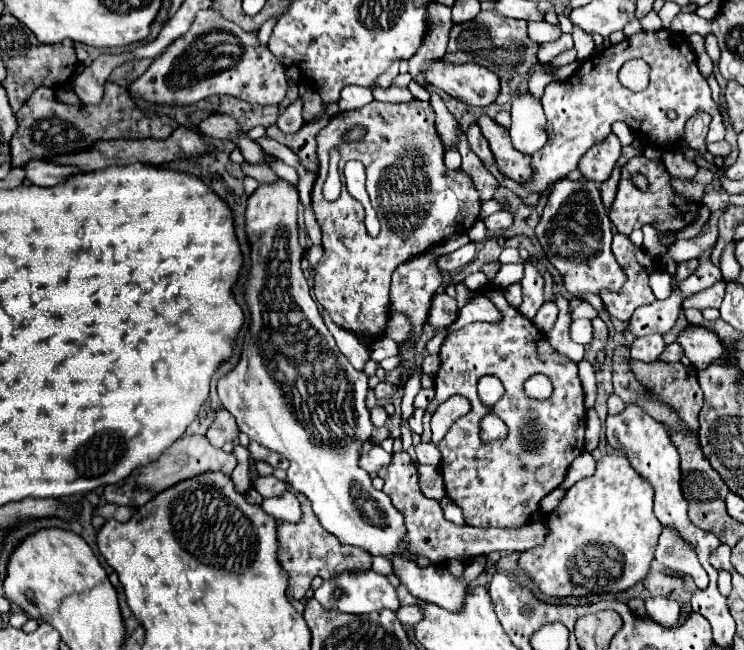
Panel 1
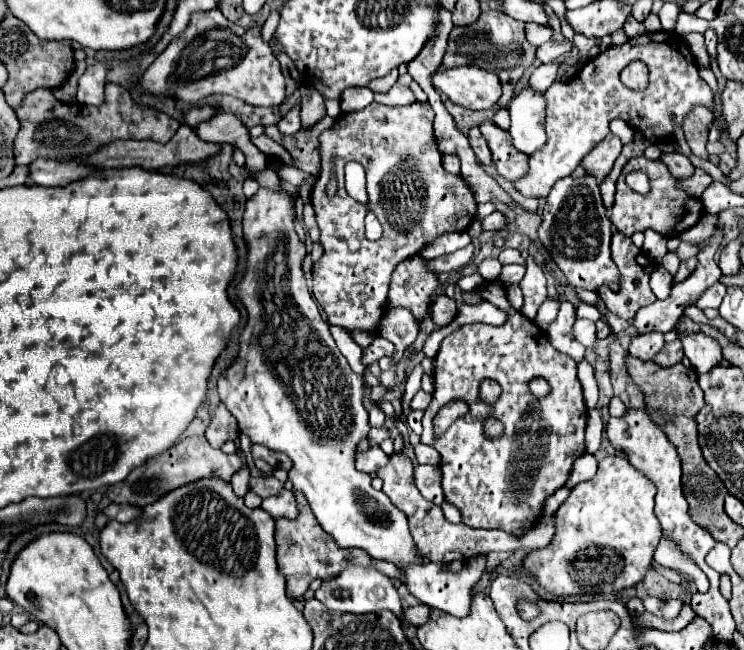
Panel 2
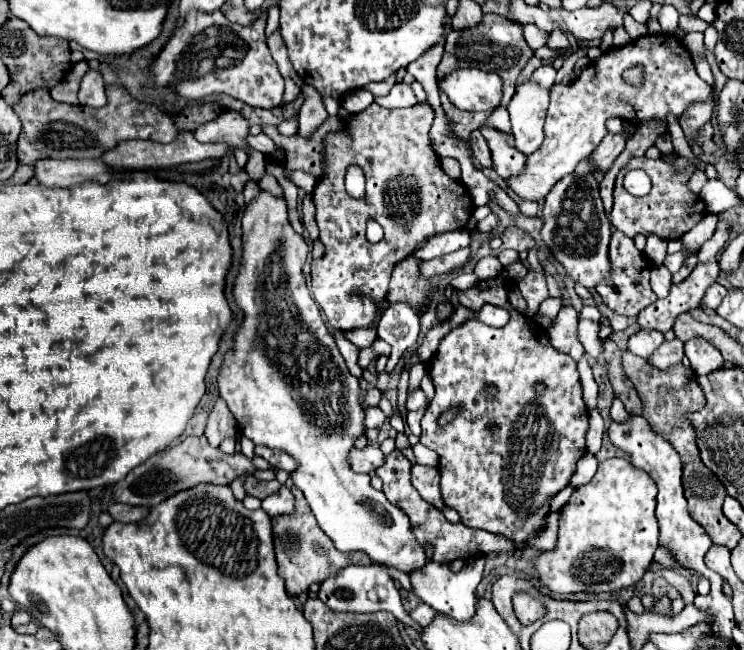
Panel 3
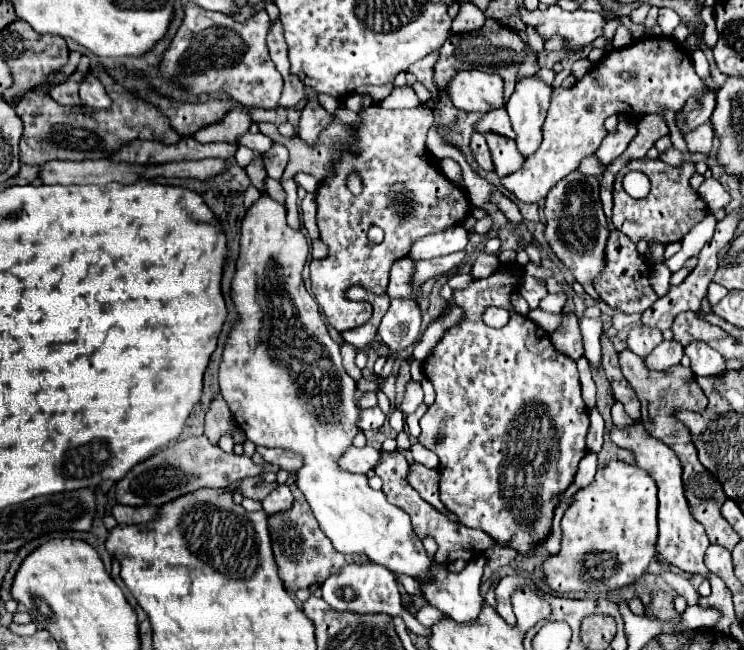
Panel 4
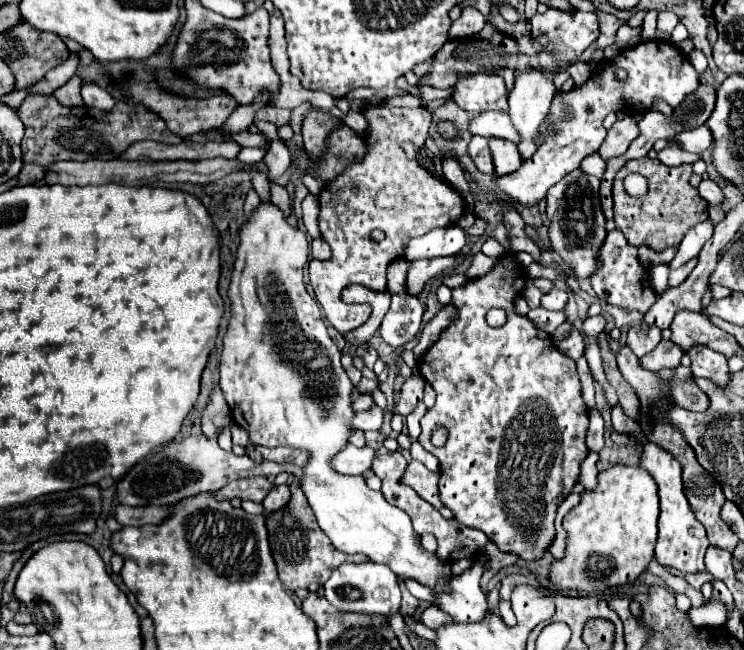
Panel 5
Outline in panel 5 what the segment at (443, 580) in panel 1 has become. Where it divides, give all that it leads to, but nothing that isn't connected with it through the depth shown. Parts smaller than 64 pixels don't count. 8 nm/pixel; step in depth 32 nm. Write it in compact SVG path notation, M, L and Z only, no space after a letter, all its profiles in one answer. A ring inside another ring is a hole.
M474 560L466 572L450 578L448 592L430 590L432 596L436 598L438 608L448 612L448 616L452 616L456 622L480 620L488 608L486 596L480 588L482 572L484 572L484 564L480 560Z

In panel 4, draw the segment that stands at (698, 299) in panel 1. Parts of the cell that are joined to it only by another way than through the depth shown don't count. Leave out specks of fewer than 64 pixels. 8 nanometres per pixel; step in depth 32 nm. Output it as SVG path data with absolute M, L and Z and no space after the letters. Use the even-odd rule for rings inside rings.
M710 284L708 294L706 294L706 300L708 300L708 304L718 304L726 294L728 294L728 290L726 290L724 286L720 286L720 284Z

